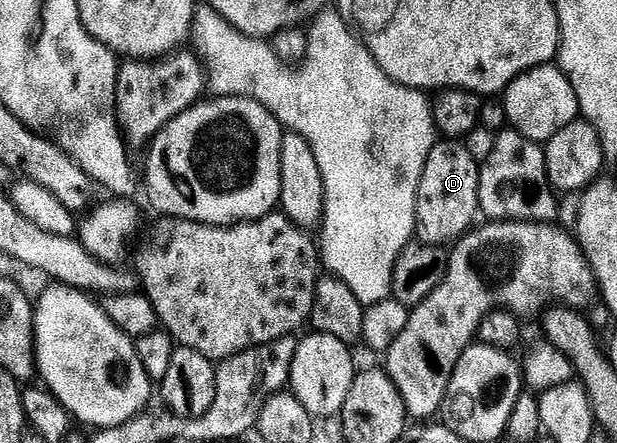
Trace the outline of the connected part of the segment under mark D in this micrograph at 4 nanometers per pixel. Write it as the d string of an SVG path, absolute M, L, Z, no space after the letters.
M441 139L423 167L417 196L416 236L424 244L452 246L474 228L473 220L479 217L479 175L481 166L471 159L464 143L457 139Z

